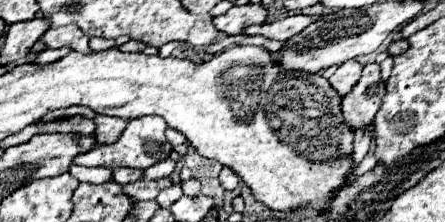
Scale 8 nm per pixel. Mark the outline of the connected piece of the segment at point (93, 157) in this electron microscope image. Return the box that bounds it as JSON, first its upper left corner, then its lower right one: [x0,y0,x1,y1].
[74,116,172,170]

